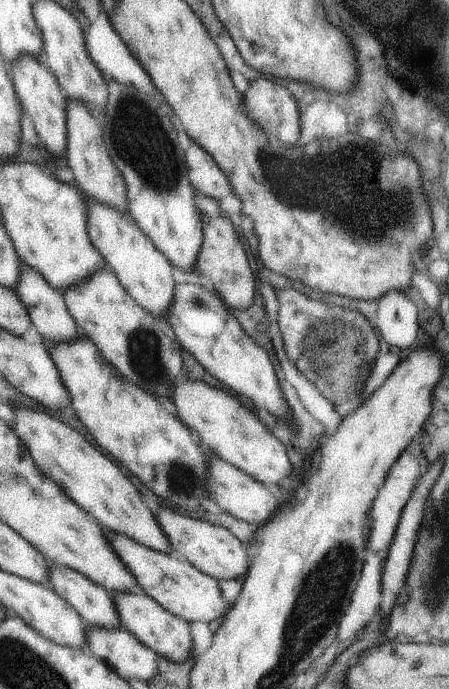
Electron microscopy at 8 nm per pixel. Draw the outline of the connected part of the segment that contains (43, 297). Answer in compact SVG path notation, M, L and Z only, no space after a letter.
M21 263L20 278L18 278L14 290L18 298L20 298L20 302L24 304L24 308L26 308L26 312L30 315L32 324L36 326L36 330L42 336L45 345L50 347L50 344L62 344L66 340L70 342L74 338L82 338L84 332L76 326L74 318L70 316L61 291L58 288L54 288L54 286L50 286L46 282L46 278L42 277L42 274L37 270Z

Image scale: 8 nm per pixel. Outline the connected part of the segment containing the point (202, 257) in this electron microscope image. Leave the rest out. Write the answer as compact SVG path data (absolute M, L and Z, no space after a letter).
M201 213L200 216L202 216L204 231L194 272L198 272L199 276L203 275L210 278L214 290L227 306L238 310L250 308L254 294L256 294L256 278L250 269L248 256L242 247L240 236L235 231L232 221L221 215L213 218Z

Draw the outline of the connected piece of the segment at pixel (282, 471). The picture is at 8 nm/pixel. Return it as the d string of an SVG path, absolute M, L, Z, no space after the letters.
M185 379L180 380L180 384L176 386L172 404L178 410L182 424L186 422L188 428L200 432L201 444L208 444L212 448L210 452L236 466L250 478L262 484L278 484L280 480L291 476L294 466L282 441L270 432L268 426L260 422L257 412L246 408L236 396L218 388L210 388L204 382L188 382Z

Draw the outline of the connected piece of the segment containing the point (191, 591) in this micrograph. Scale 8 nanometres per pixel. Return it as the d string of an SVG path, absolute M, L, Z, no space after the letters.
M119 533L114 538L108 538L108 542L118 554L118 558L126 564L126 570L134 574L136 584L140 585L146 596L158 602L170 614L186 622L202 621L208 624L220 616L224 618L229 610L228 602L224 600L222 590L218 586L219 580L196 570L190 562L174 550L171 553L152 550Z

